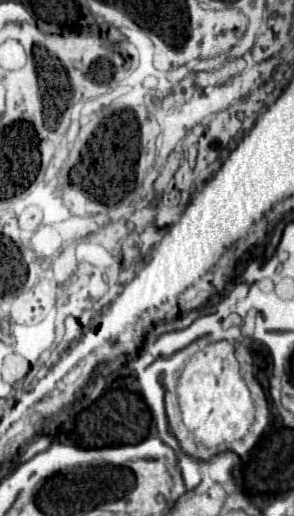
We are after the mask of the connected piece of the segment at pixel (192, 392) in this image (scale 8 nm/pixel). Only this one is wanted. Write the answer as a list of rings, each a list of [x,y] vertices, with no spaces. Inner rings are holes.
[[[229,341],[211,343],[191,357],[181,373],[177,395],[185,427],[205,447],[243,439],[255,421],[255,403],[235,357],[235,347]]]

